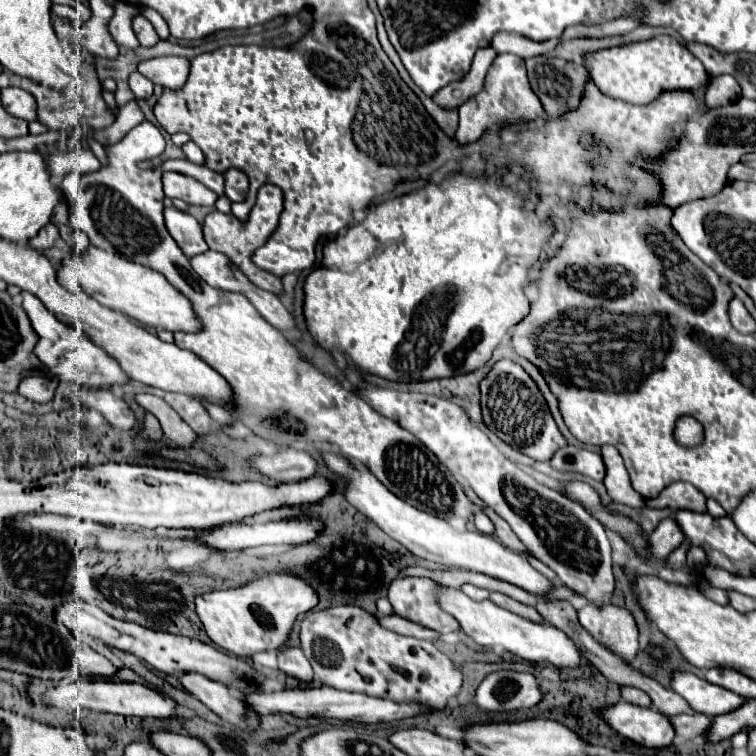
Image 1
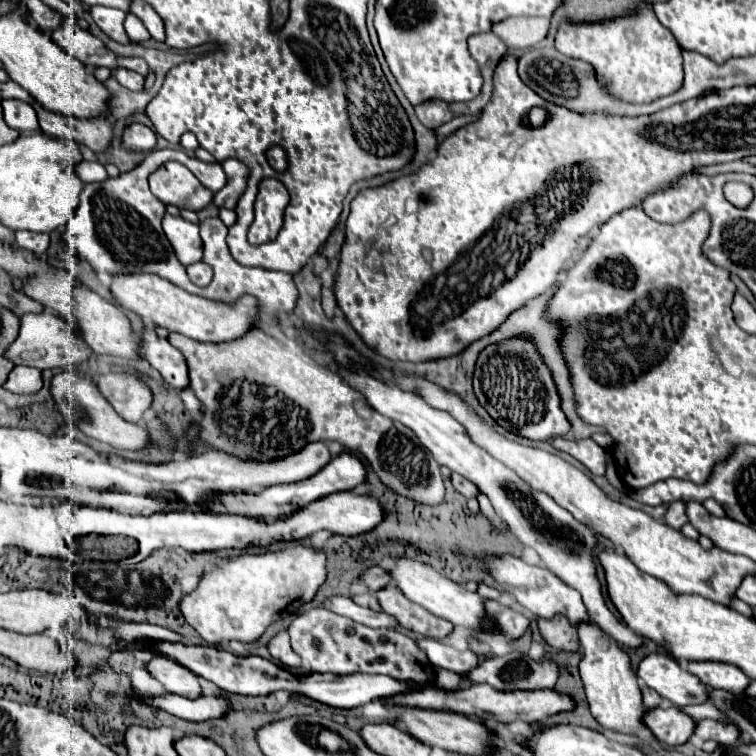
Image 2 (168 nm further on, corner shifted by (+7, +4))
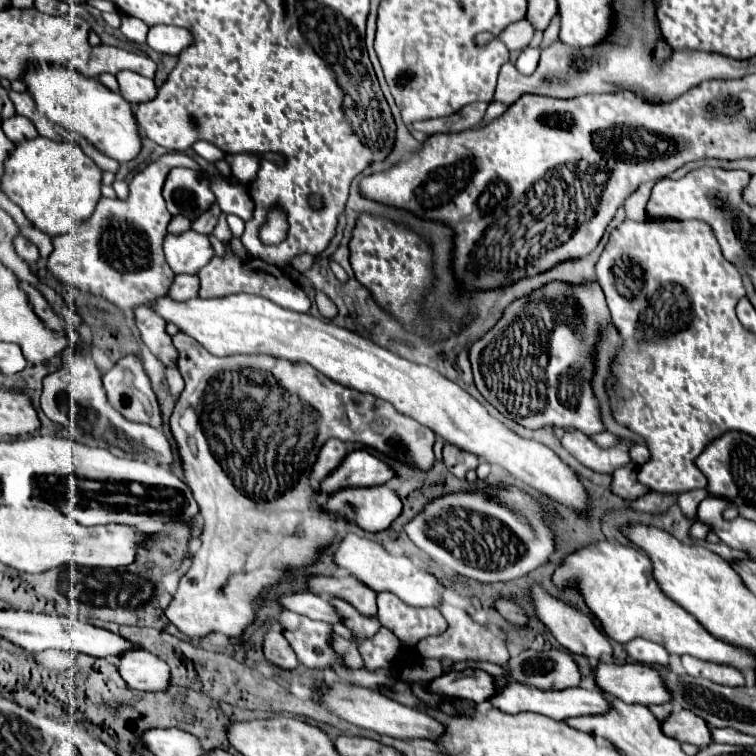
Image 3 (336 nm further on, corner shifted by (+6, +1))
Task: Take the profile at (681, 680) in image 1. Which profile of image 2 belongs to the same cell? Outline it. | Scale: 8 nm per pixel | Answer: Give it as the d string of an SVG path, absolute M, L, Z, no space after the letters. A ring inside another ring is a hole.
M649 654L639 664L637 678L675 706L703 704L709 700L707 686L697 676L683 670L669 654Z

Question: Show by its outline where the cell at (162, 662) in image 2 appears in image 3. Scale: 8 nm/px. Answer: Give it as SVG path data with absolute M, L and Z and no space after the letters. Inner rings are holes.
M130 649L120 655L120 677L140 691L164 691L168 683L168 665L144 649Z

